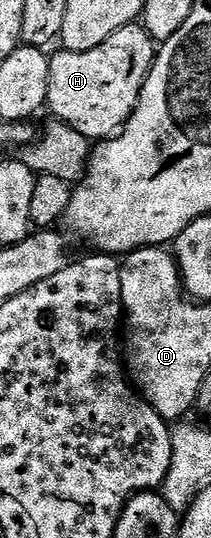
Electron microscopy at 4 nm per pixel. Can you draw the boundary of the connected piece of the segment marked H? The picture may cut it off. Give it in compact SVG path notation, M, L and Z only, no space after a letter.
M134 23L115 31L91 51L62 48L49 58L48 112L90 139L108 139L120 131L139 103L143 83L153 70L155 42L144 25Z

